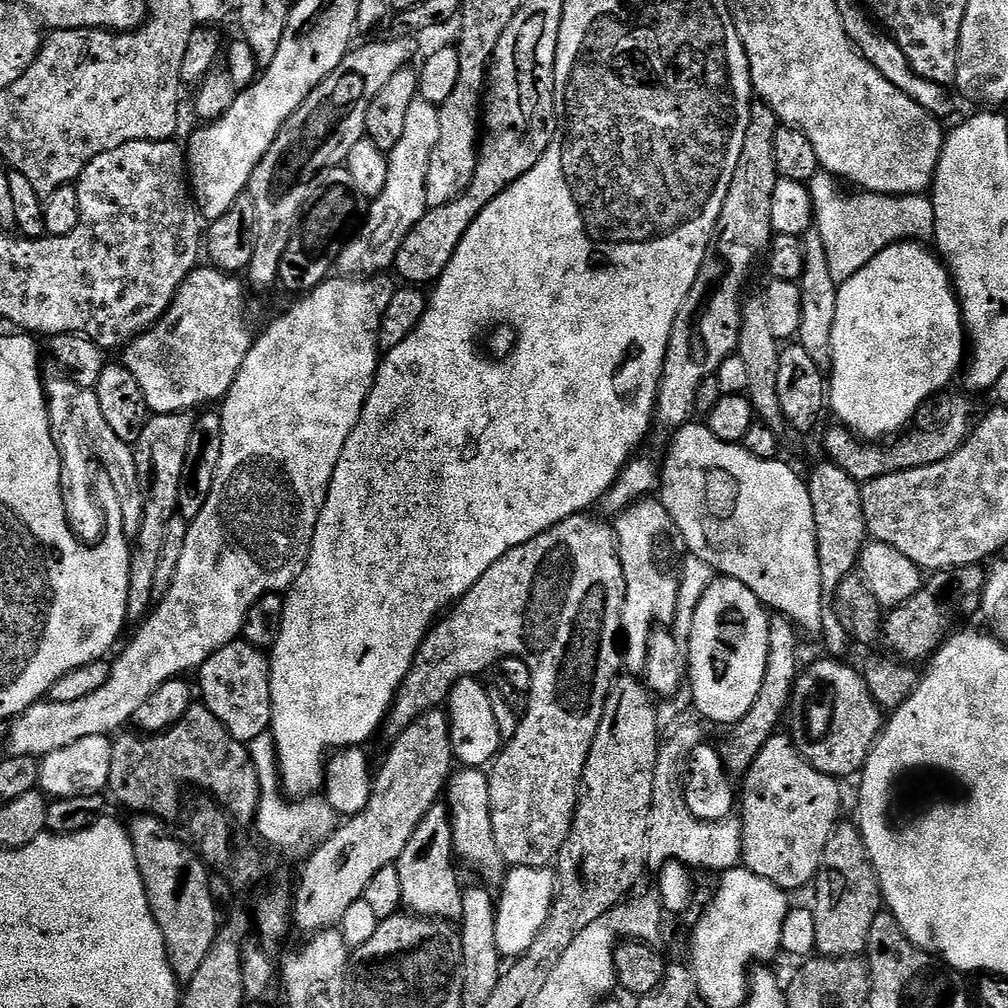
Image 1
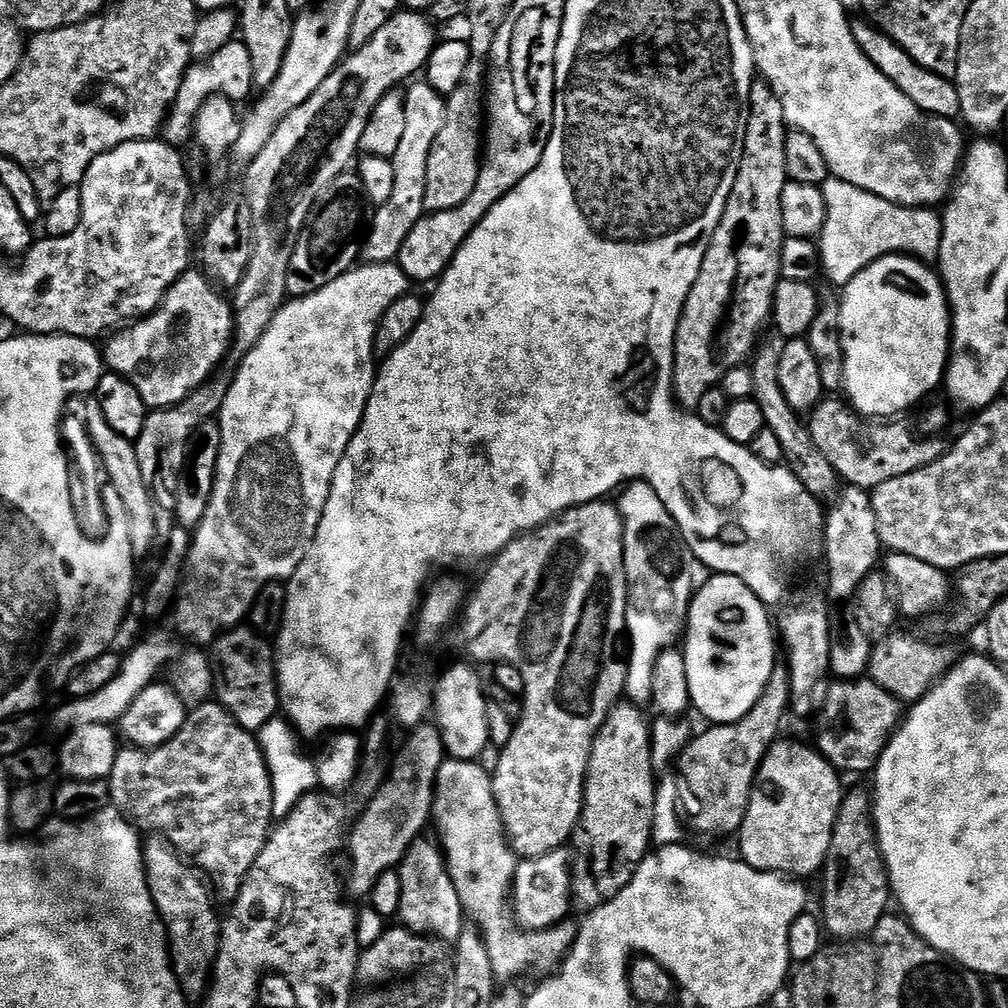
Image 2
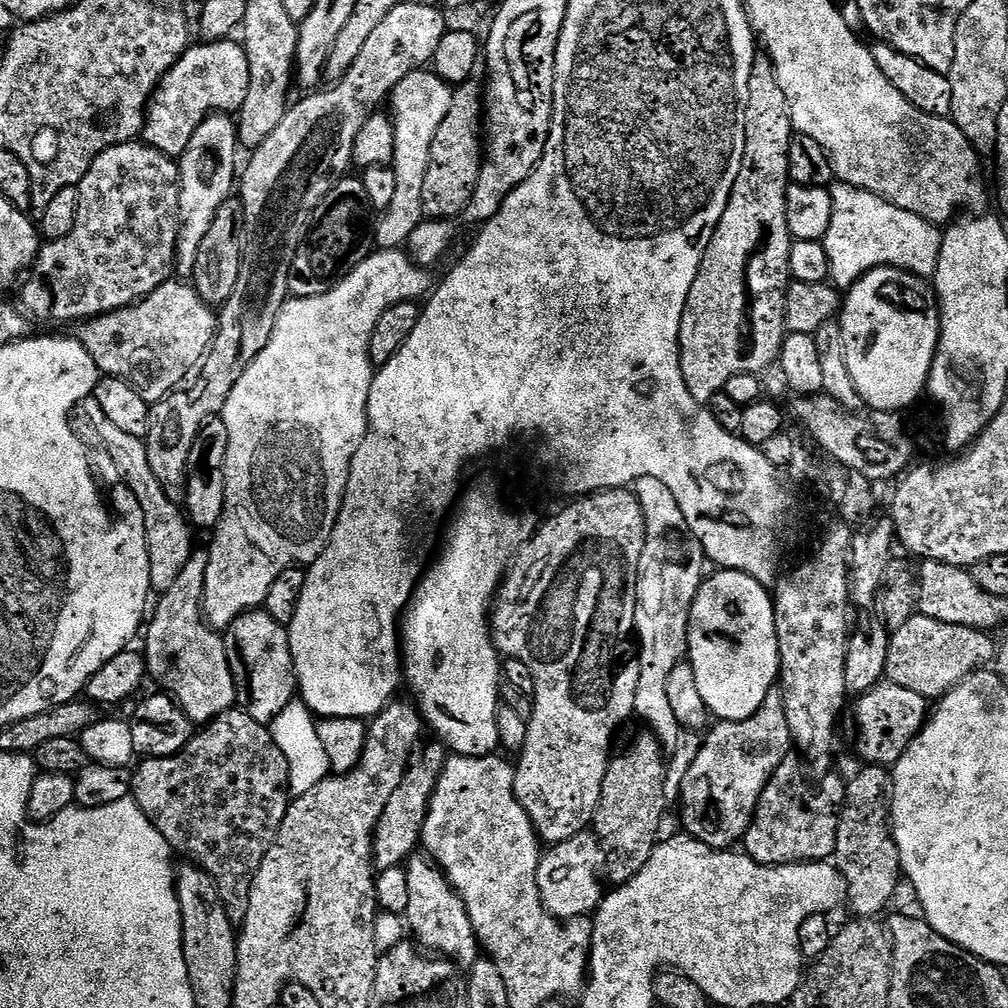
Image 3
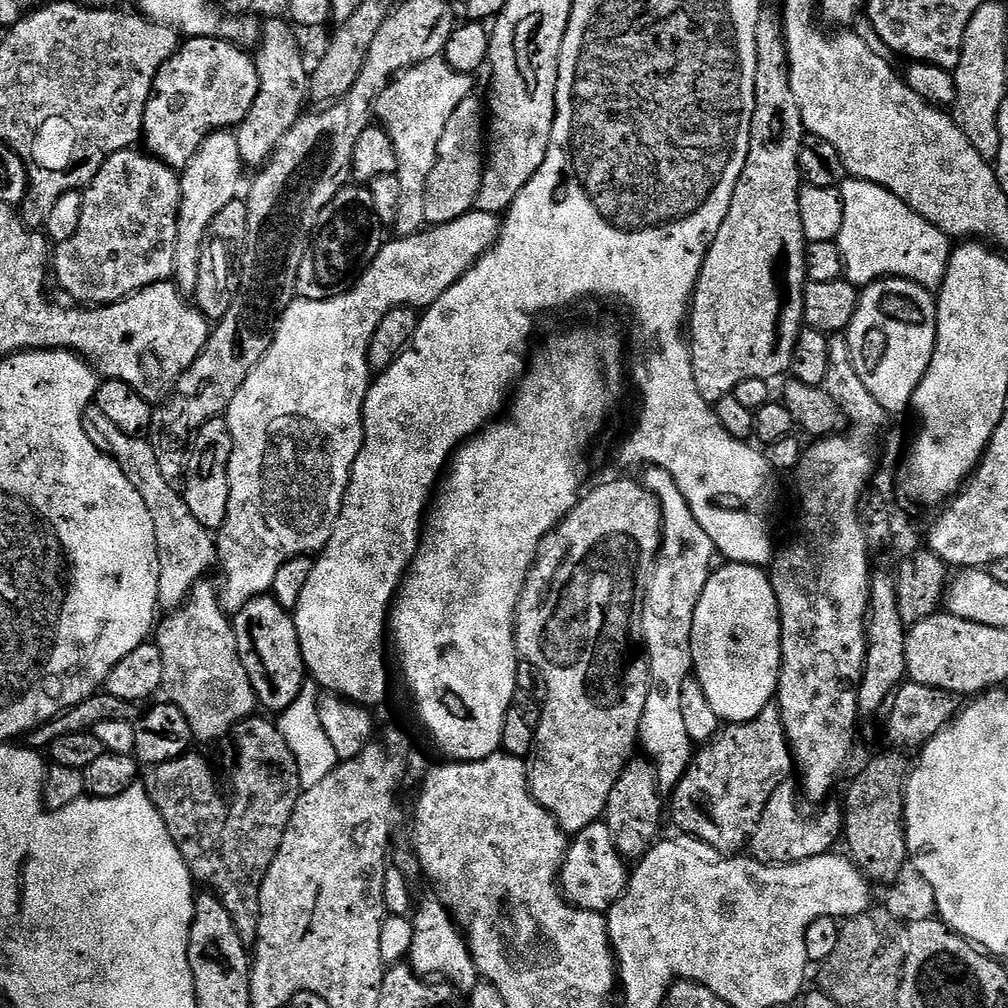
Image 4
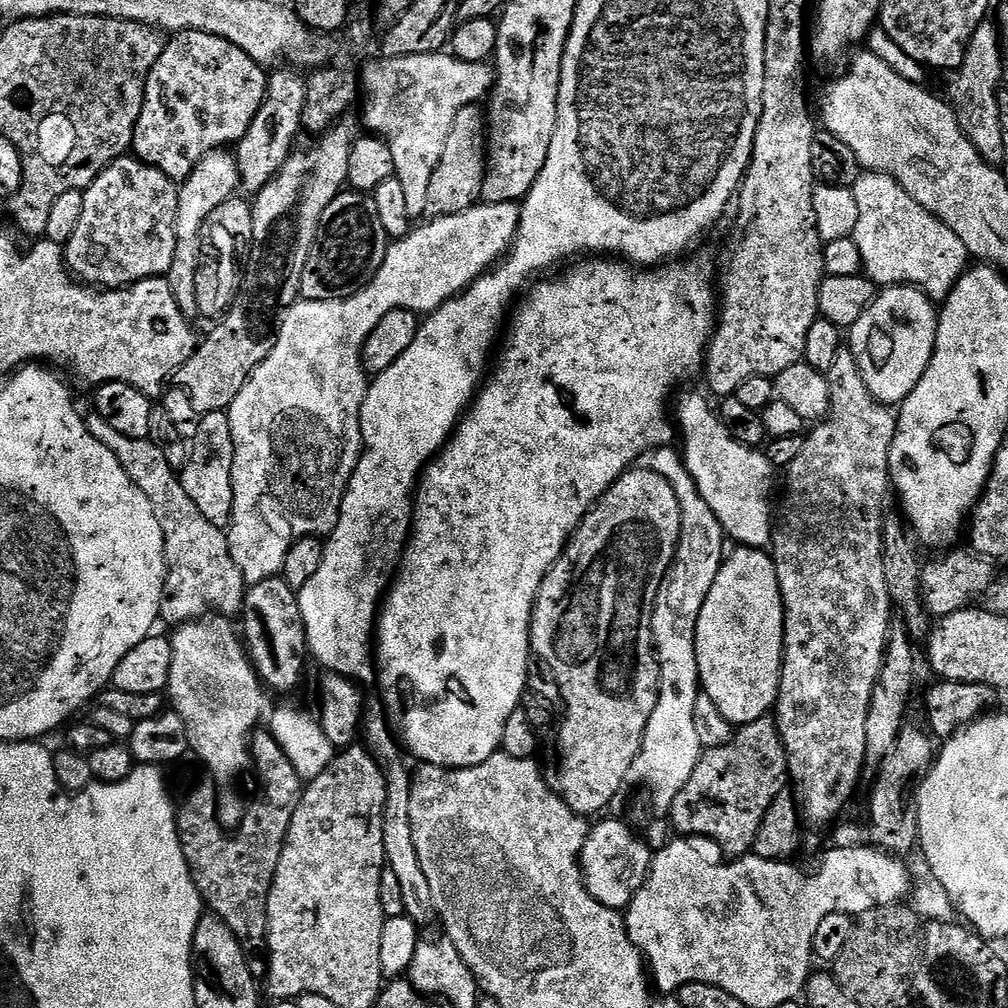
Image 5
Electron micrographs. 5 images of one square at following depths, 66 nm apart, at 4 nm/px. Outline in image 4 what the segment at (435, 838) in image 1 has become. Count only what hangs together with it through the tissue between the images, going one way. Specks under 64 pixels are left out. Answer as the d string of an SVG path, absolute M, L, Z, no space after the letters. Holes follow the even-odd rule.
M429 898L415 905L411 913L414 938L406 957L413 972L425 978L435 978L437 981L451 984L457 993L469 994L478 983L478 973L474 958L468 950L465 933L456 927L455 920L444 907L442 901Z

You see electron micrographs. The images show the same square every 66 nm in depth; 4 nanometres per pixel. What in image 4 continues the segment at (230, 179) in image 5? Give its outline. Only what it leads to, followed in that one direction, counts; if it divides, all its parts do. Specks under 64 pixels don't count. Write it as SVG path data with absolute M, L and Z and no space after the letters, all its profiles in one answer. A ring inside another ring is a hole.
M221 130L219 132L211 132L204 139L200 148L190 158L190 162L179 173L180 178L180 213L178 214L178 222L176 223L176 245L174 246L174 270L172 271L172 280L177 285L195 286L198 282L198 258L200 257L200 247L204 241L206 230L210 226L210 222L214 222L215 216L226 206L230 206L230 202L238 199L242 192L242 184L240 188L240 171L242 165L240 155L238 154L238 142L235 135L231 131Z

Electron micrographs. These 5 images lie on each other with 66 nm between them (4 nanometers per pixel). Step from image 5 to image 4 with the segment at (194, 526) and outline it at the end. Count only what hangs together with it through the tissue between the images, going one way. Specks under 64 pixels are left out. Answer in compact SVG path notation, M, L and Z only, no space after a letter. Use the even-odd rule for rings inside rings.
M93 402L89 404L84 411L84 433L87 438L96 448L102 452L109 454L116 461L116 464L126 475L127 481L130 482L138 494L142 496L142 502L146 506L146 510L150 512L151 522L155 528L155 544L159 552L159 576L158 576L158 596L157 605L159 609L164 612L176 611L188 597L190 589L197 583L198 580L203 579L206 573L212 566L213 568L218 562L218 546L209 532L209 529L202 527L196 518L190 514L190 510L184 505L183 495L179 491L172 489L173 485L162 474L162 470L158 466L158 458L154 454L152 445L147 439L137 436L128 436L122 434L117 427L111 425L109 421L103 416L102 410L98 409Z

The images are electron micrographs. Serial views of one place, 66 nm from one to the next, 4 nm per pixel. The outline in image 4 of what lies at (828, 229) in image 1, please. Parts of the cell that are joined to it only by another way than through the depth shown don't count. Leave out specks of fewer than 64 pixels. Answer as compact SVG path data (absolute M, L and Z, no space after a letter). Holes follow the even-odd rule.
M855 178L839 185L844 203L842 230L838 237L844 259L843 279L867 286L885 278L912 280L929 290L939 289L952 256L953 241L938 226L926 222L890 190Z

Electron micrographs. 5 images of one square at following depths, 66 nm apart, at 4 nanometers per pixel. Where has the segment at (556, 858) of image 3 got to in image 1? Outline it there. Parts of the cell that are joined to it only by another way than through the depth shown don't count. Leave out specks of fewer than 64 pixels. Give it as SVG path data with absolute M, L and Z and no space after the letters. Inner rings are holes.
M551 867L512 868L503 877L503 884L504 889L500 896L498 892L498 899L495 901L496 946L501 957L515 958L530 950L532 939L542 930L552 909L552 902L556 899L558 877Z

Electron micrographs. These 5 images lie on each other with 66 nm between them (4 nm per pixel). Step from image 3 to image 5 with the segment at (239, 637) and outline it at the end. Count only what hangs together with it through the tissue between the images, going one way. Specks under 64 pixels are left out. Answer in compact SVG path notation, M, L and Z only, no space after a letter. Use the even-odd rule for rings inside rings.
M283 578L253 584L244 593L239 620L242 643L261 685L268 690L273 688L276 692L294 691L304 676L304 660L306 661L304 626L300 622L300 601L297 593L289 588Z

